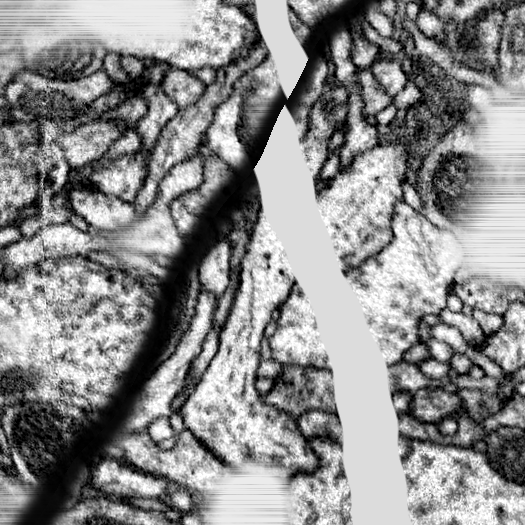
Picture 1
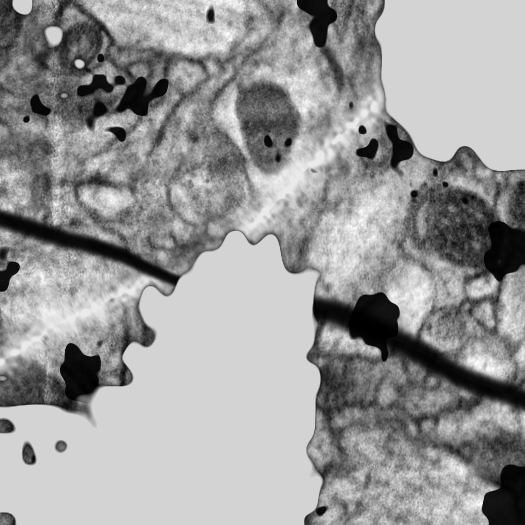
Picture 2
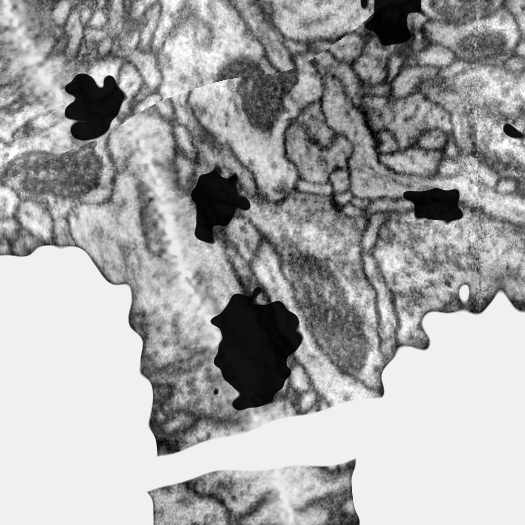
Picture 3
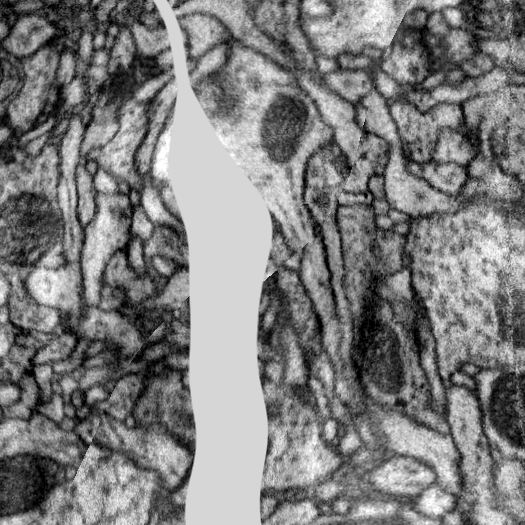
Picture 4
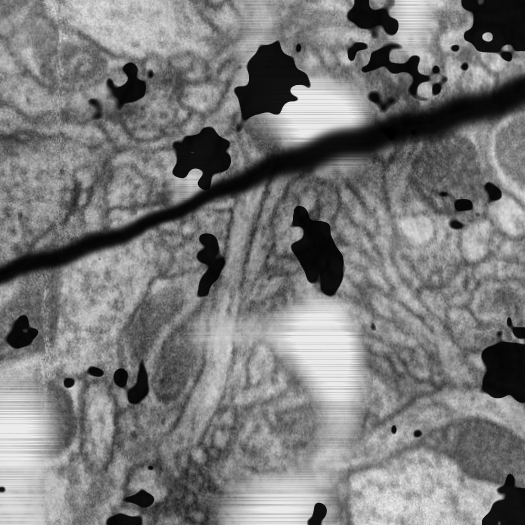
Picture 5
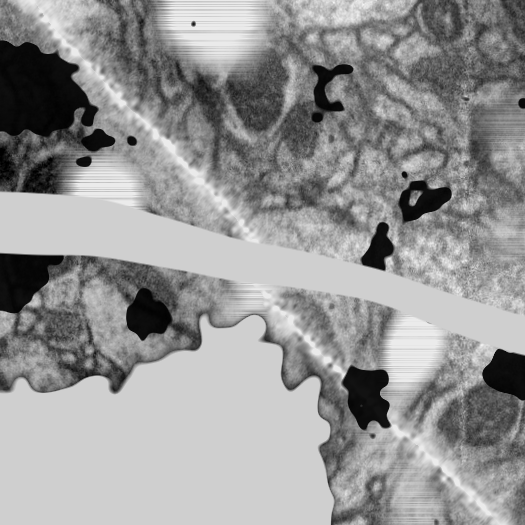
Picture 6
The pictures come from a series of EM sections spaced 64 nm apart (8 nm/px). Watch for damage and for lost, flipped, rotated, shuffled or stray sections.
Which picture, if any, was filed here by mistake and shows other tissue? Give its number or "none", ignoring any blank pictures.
none

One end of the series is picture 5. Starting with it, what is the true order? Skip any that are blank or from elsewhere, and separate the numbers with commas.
5, 4, 3, 1, 2, 6

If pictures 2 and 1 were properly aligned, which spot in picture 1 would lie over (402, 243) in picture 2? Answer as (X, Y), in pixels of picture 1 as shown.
(411, 203)

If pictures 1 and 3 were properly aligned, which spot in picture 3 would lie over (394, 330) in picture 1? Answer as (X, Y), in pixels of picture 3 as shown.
(156, 334)

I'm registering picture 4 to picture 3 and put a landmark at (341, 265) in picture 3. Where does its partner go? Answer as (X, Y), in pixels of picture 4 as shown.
(385, 282)

